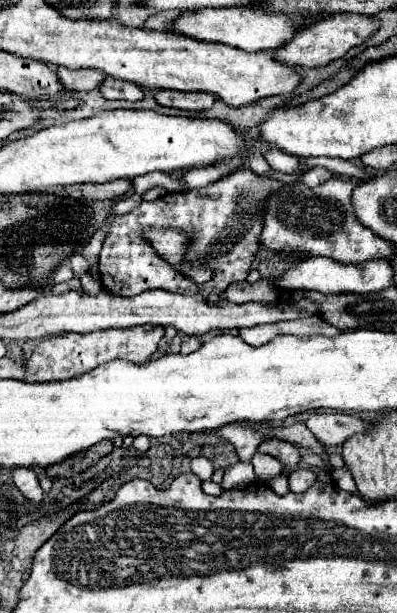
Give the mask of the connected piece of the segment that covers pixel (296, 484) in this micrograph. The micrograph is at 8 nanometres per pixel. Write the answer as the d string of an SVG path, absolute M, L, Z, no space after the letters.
M299 468L295 472L289 474L289 490L291 492L305 492L313 482L315 482L315 474L311 470L305 470L305 468Z

